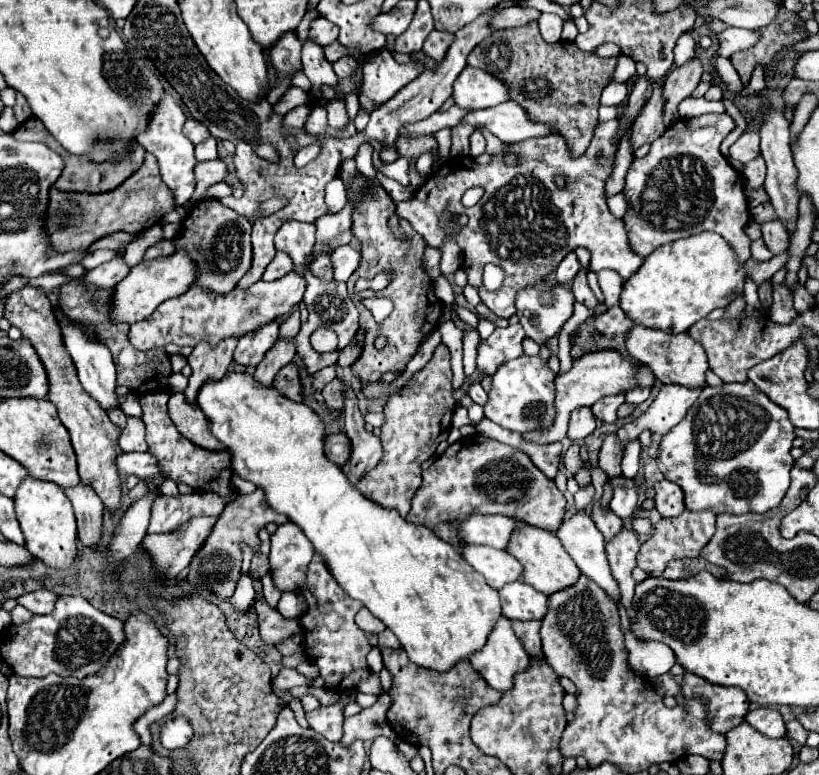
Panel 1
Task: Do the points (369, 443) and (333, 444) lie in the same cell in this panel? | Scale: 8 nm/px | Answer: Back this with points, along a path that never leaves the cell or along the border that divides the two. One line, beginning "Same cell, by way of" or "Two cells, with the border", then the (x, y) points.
Two cells, with the border (341, 467), (343, 464), (347, 463), (347, 460), (350, 460), (351, 455), (350, 440), (349, 438), (347, 438), (347, 435), (344, 432)

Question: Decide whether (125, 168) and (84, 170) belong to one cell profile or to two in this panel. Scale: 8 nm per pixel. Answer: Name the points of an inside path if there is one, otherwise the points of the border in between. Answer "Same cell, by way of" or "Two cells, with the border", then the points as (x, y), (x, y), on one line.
Same cell, by way of (105, 167)

